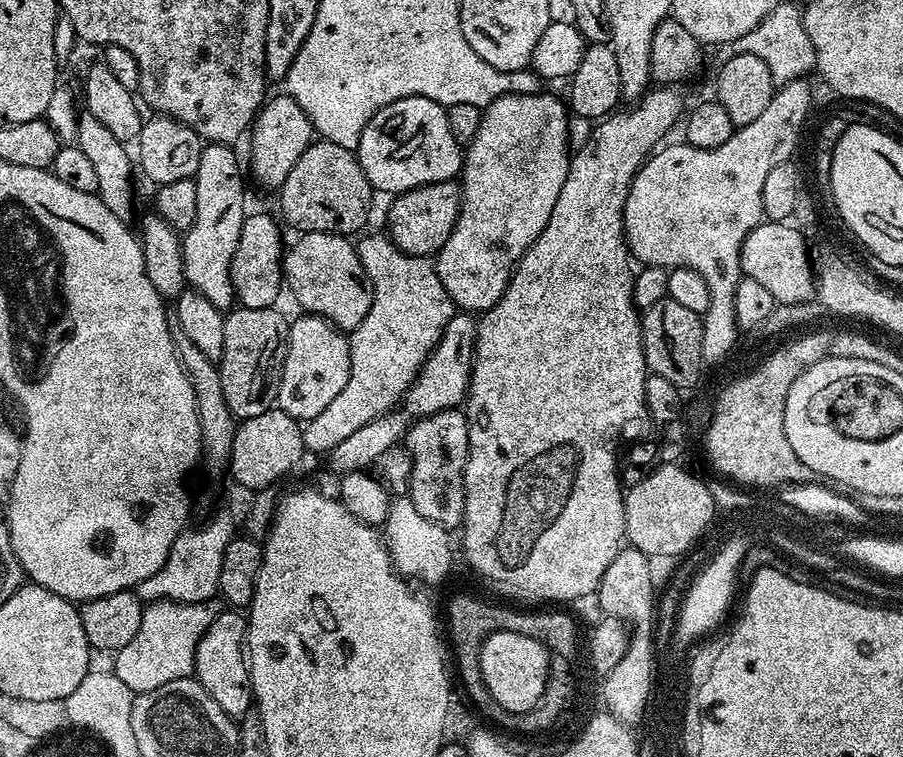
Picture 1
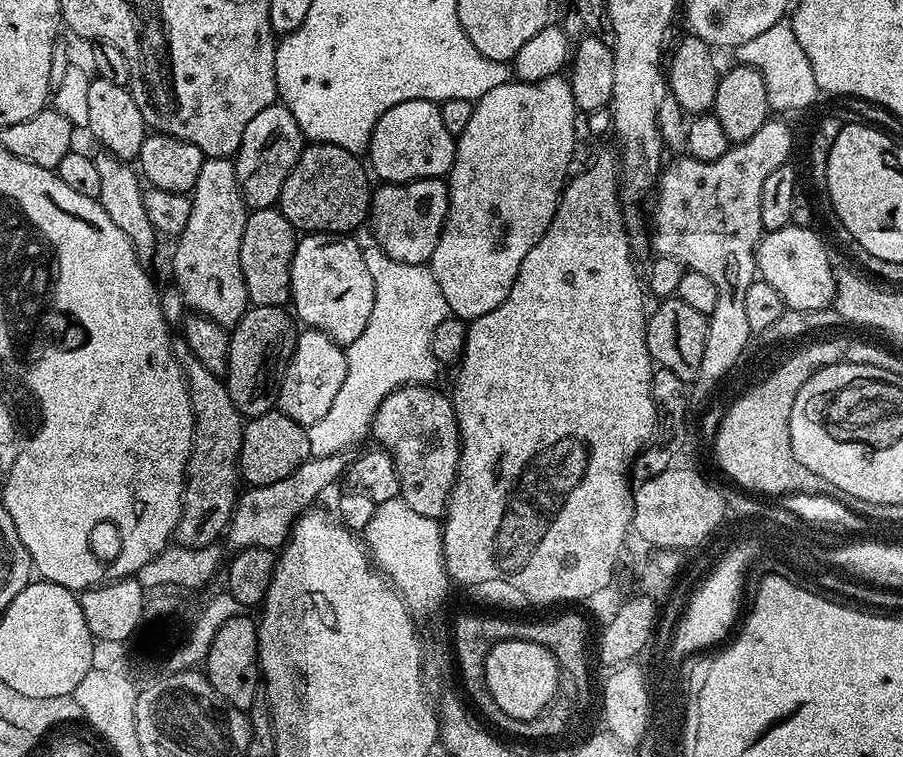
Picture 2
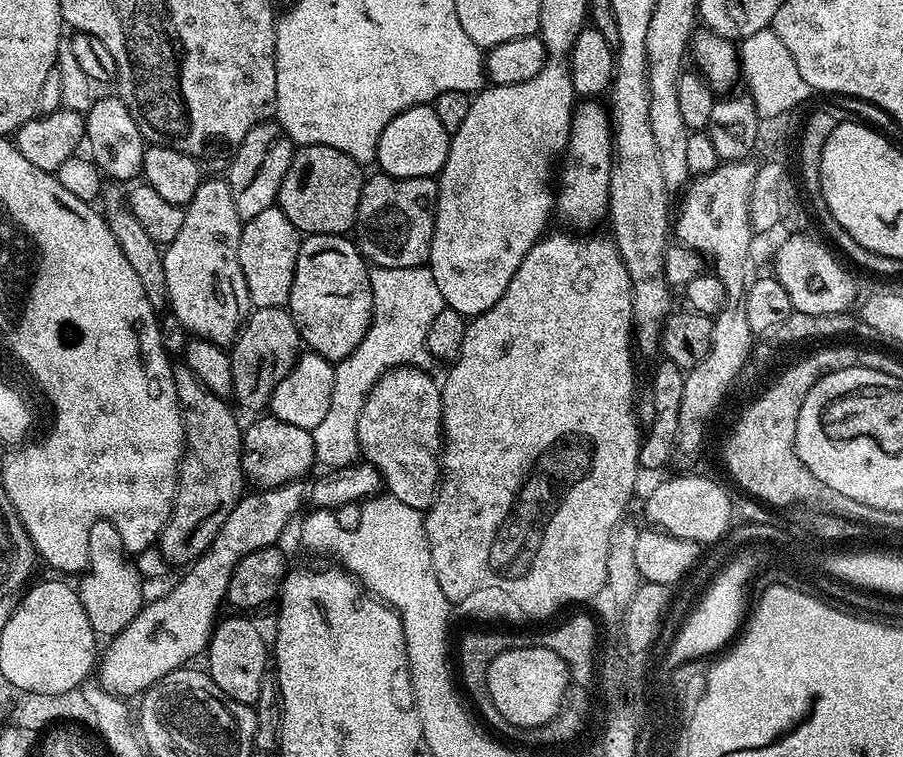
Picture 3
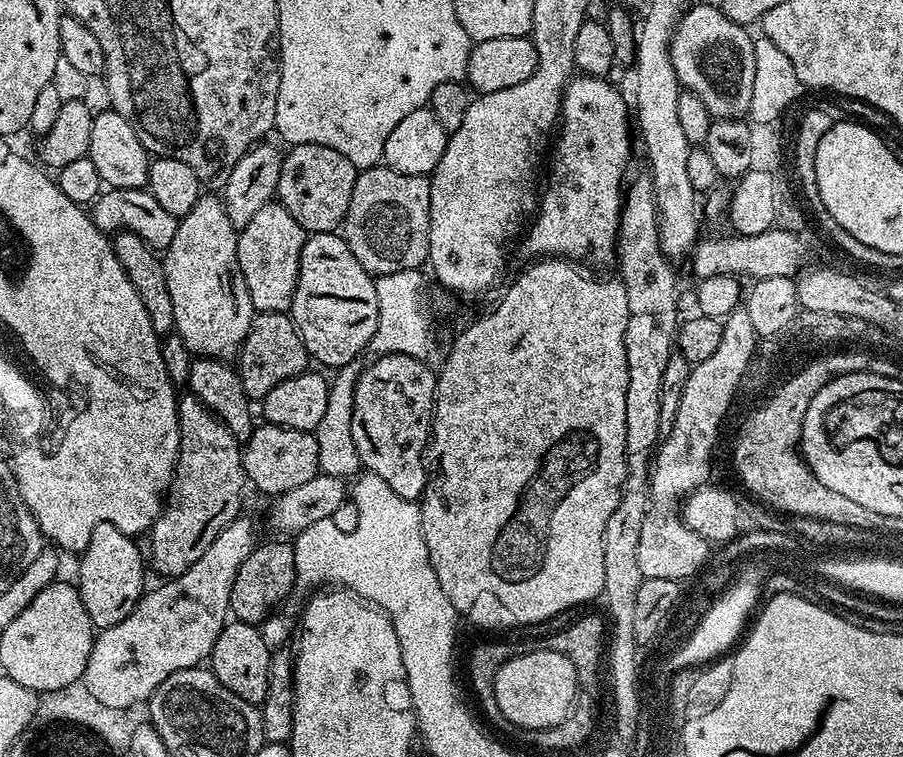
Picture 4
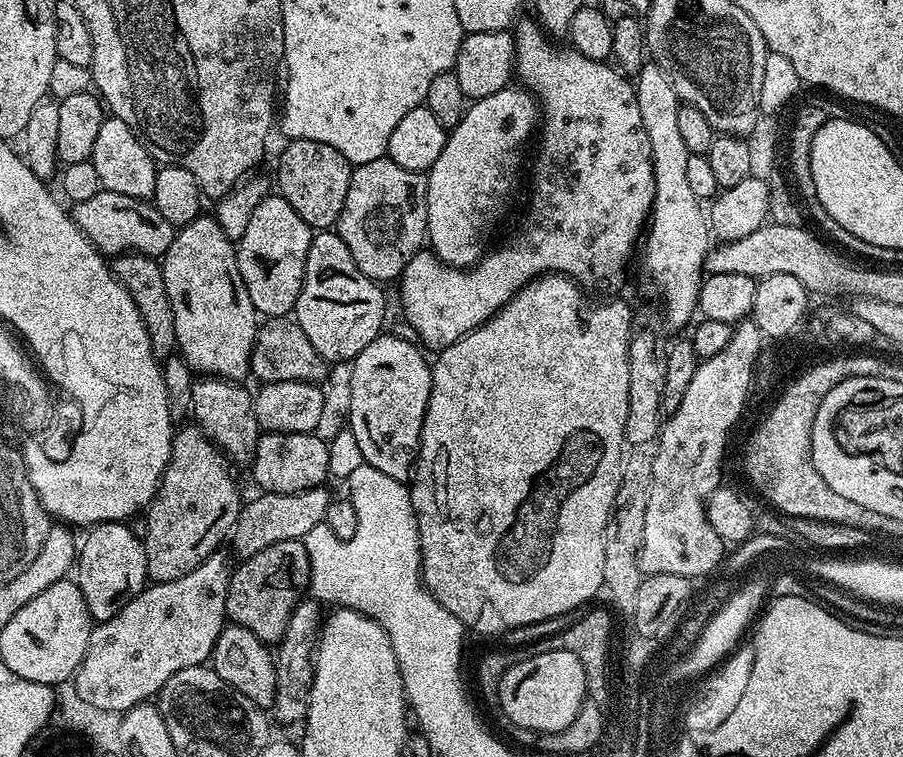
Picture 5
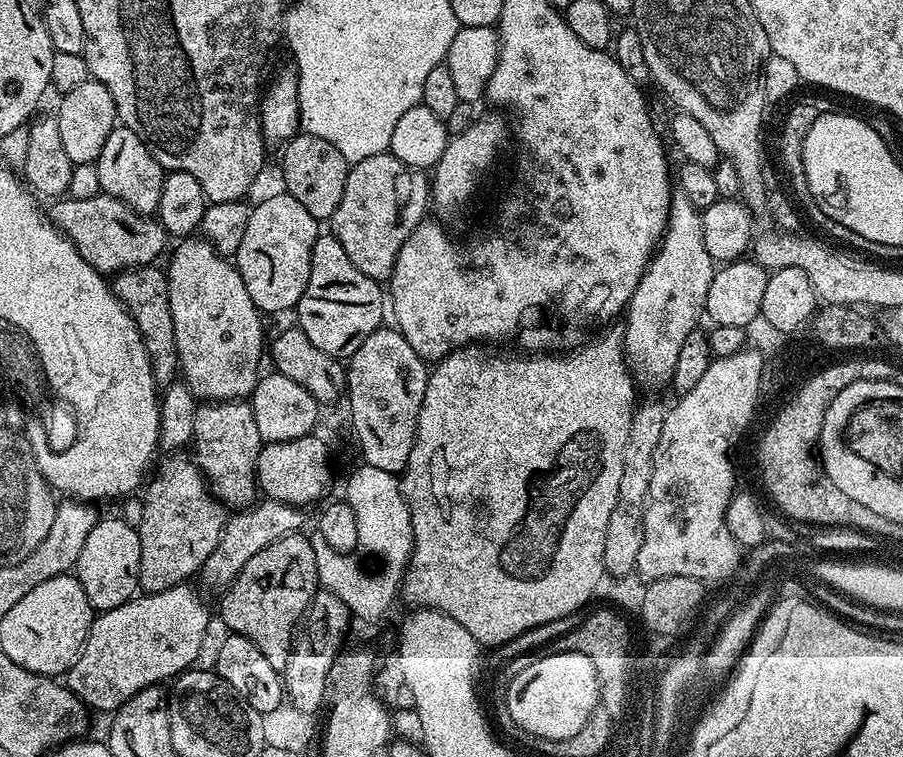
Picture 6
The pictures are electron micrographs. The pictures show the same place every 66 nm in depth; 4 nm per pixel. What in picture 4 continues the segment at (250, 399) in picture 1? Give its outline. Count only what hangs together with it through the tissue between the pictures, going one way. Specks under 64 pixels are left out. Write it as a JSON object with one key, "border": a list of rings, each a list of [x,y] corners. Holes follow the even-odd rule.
{"border":[[[256,312],[252,318],[252,329],[246,334],[244,345],[238,353],[238,371],[242,390],[253,401],[263,401],[271,388],[286,378],[294,378],[309,367],[310,357],[302,338],[288,312]]]}

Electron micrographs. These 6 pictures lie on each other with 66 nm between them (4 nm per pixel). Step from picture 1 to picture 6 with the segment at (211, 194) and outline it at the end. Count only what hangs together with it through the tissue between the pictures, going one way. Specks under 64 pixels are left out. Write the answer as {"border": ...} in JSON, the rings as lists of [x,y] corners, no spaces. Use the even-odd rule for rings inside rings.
{"border":[[[184,238],[179,241],[172,261],[166,264],[170,314],[174,318],[176,352],[180,355],[179,371],[183,383],[201,401],[242,400],[251,397],[254,386],[262,375],[260,355],[266,352],[262,313],[254,306],[242,282],[242,274],[227,256],[221,256],[216,247],[203,238]]]}

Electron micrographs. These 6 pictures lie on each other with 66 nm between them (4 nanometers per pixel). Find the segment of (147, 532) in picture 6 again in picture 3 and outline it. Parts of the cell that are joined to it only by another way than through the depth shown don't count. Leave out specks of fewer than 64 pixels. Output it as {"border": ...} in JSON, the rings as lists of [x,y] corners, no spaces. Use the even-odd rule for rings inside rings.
{"border":[[[183,362],[173,367],[174,382],[184,415],[184,456],[176,483],[176,501],[170,518],[160,532],[158,547],[169,565],[191,566],[212,545],[222,522],[246,492],[244,467],[240,461],[242,424],[232,413],[233,405],[225,397],[207,388]]]}

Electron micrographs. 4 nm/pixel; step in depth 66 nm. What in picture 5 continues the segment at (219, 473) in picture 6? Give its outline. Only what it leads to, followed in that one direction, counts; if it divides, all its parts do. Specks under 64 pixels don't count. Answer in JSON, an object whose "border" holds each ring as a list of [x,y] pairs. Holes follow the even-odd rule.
{"border":[[[204,374],[193,379],[190,394],[191,415],[195,423],[203,428],[217,449],[222,450],[223,455],[233,465],[247,465],[251,461],[256,443],[262,435],[261,426],[256,421],[256,402],[253,393],[247,392],[244,386],[235,380],[225,380],[222,376]]]}

